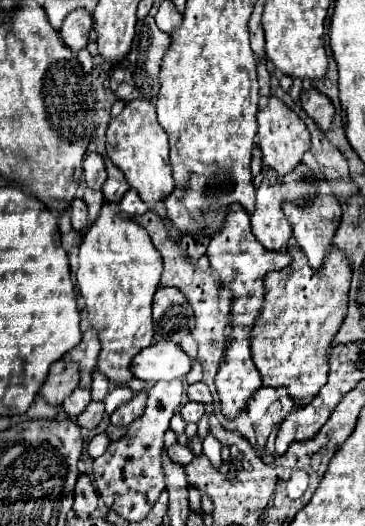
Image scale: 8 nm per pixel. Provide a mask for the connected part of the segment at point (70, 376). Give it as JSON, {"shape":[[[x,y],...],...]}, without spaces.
{"shape":[[[62,357],[50,367],[50,373],[40,389],[40,397],[52,405],[58,407],[62,401],[78,387],[78,371],[74,363],[68,363],[68,357]]]}

